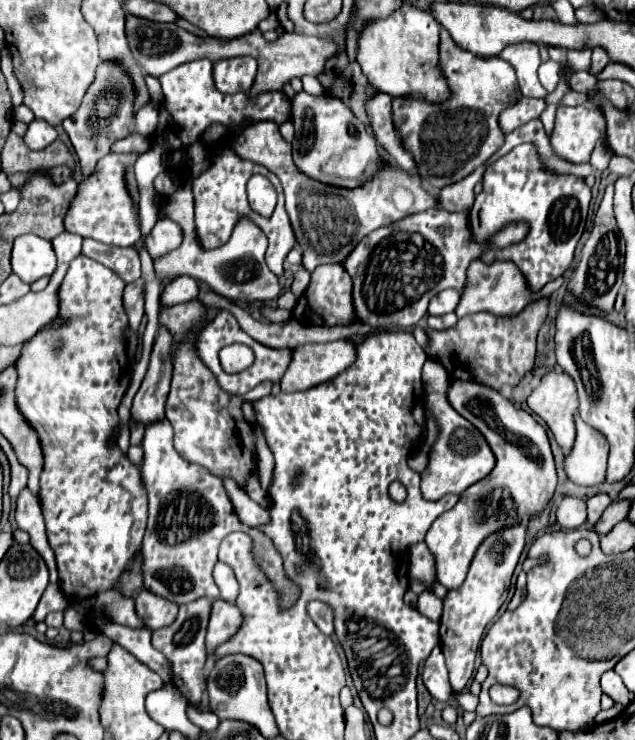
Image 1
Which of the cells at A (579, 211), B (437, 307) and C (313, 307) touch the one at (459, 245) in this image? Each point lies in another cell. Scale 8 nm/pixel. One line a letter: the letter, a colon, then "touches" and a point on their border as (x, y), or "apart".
A: touches (472, 236)
B: touches (437, 294)
C: touches (351, 291)

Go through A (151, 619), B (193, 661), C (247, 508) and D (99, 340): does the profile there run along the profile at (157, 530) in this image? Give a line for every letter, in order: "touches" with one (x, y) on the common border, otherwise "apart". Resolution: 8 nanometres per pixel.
A: touches (160, 596)
B: touches (195, 599)
C: touches (234, 506)
D: touches (147, 508)

